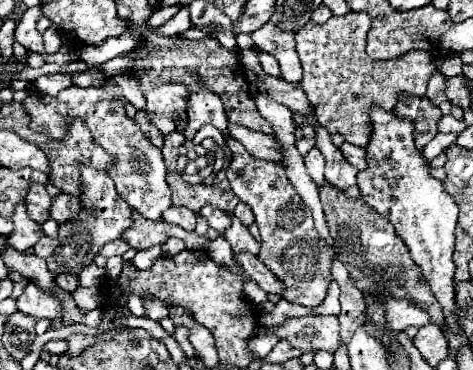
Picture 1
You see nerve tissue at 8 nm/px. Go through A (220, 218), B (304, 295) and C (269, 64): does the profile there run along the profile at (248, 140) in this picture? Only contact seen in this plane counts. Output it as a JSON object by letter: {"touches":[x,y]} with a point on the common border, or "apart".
{"A":"apart","B":{"touches":[261,158]},"C":"apart"}

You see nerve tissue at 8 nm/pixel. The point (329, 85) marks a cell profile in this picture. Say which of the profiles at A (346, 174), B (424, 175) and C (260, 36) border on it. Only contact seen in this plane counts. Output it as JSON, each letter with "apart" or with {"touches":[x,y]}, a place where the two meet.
{"A":{"touches":[327,129]},"B":{"touches":[369,122]},"C":{"touches":[298,57]}}

